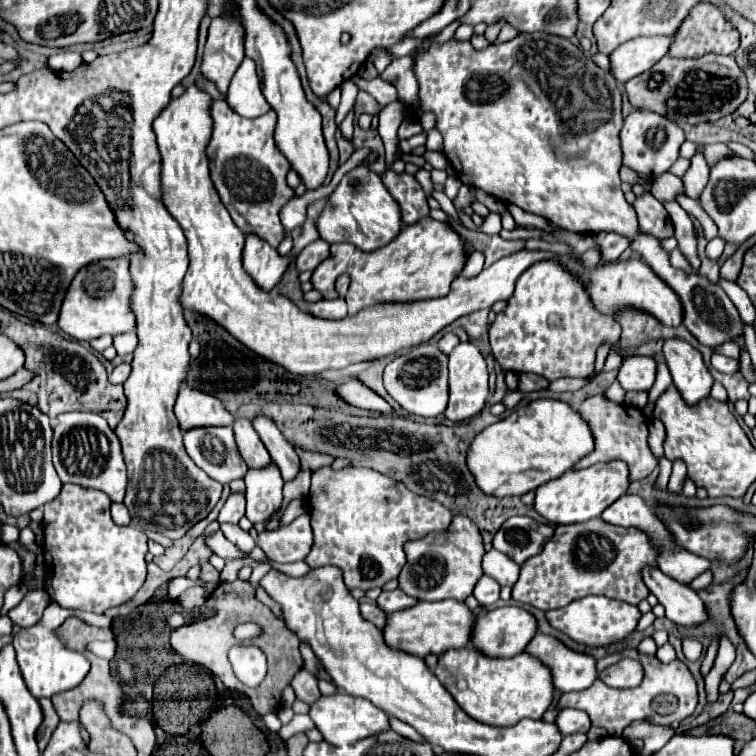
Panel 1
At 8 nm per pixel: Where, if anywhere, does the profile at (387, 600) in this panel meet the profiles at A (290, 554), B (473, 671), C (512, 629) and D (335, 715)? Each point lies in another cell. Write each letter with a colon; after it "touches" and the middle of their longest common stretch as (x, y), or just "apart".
A: apart
B: apart
C: apart
D: apart

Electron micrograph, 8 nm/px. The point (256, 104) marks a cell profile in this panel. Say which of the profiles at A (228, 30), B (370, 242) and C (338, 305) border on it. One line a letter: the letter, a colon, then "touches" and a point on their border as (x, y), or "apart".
A: touches (232, 77)
B: apart
C: apart

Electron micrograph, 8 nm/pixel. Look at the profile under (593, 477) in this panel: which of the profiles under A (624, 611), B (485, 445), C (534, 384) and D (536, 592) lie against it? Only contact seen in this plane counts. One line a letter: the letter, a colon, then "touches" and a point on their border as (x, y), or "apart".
A: apart
B: touches (554, 478)
C: apart
D: touches (577, 523)

